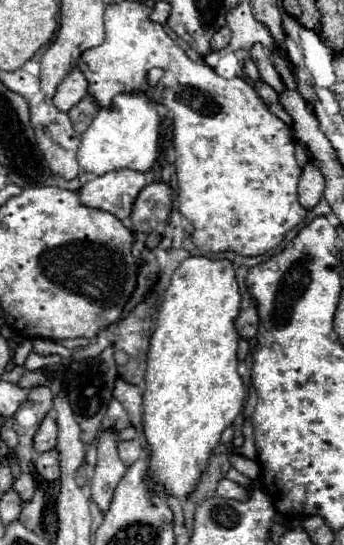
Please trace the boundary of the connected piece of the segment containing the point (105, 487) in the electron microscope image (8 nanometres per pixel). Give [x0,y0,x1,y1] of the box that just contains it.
[90,432,126,512]

